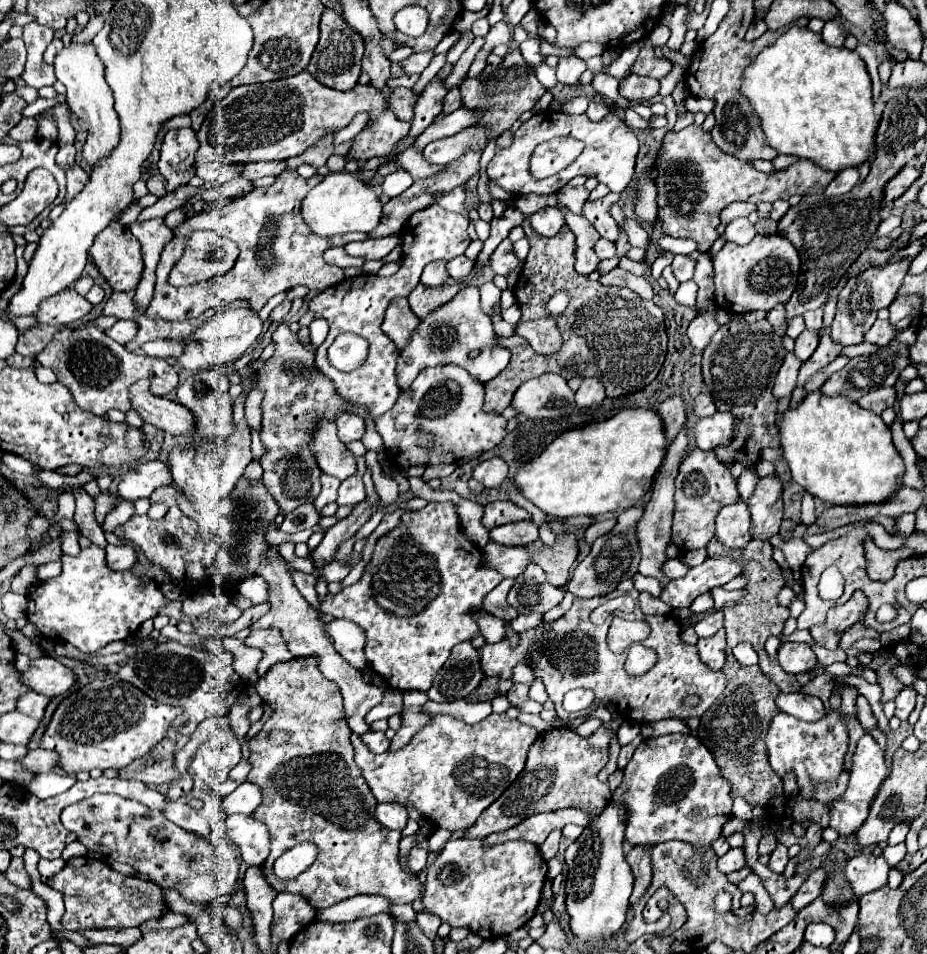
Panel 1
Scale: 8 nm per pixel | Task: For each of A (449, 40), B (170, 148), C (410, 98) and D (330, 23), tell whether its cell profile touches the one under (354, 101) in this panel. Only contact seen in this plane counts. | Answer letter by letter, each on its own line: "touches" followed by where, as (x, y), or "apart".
A: apart
B: touches (198, 144)
C: touches (395, 115)
D: touches (326, 85)

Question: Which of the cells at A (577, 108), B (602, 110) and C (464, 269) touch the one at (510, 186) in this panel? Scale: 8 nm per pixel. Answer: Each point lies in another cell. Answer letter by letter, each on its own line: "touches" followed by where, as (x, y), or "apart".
A: touches (572, 115)
B: touches (600, 119)
C: apart

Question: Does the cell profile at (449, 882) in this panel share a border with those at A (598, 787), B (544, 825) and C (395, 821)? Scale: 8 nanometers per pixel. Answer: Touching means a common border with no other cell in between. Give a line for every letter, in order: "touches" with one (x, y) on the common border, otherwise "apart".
A: touches (474, 837)
B: touches (511, 839)
C: apart

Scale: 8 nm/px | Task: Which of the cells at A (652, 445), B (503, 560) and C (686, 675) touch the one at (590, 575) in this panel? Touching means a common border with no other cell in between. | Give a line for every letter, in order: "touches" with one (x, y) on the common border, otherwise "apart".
A: touches (632, 507)
B: apart
C: touches (593, 596)

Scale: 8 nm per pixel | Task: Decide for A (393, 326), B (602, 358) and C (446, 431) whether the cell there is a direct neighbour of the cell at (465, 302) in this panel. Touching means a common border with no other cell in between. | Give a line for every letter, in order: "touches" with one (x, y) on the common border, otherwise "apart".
A: touches (410, 335)
B: touches (506, 365)
C: touches (444, 365)

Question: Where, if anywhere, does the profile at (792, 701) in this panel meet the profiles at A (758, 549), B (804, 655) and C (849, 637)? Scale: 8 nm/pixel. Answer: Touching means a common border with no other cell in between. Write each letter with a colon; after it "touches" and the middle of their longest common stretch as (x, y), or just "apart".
A: touches (790, 692)
B: apart
C: apart

